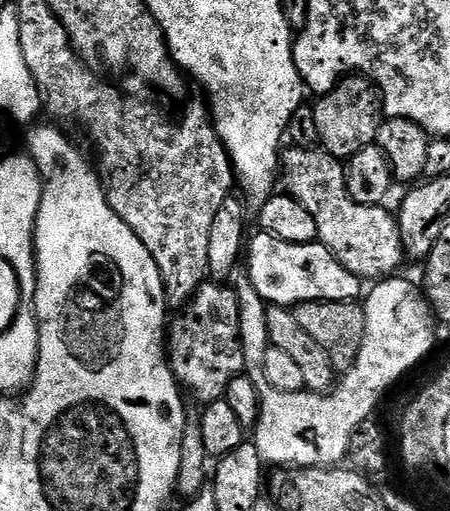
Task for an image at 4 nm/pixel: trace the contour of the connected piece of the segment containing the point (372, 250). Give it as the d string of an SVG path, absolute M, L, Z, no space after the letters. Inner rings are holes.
M293 148L284 153L284 167L289 167L285 176L283 176L284 191L297 199L311 214L317 219L317 232L320 243L326 248L331 249L337 254L337 261L351 274L361 277L362 281L378 282L386 277L392 277L397 267L405 260L407 256L407 245L403 239L401 225L398 217L388 212L385 206L362 206L357 203L357 199L349 193L349 178L347 168L338 157L330 156L324 150L312 152L309 148Z

